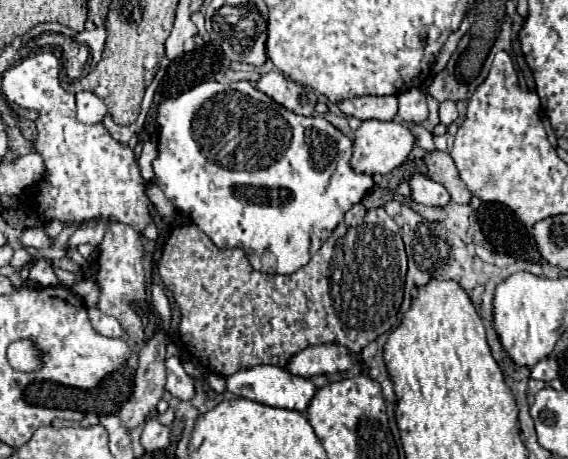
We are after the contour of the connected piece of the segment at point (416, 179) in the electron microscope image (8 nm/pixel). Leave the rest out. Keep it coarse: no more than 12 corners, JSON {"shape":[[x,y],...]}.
{"shape":[[411,174],[411,198],[445,206],[451,196],[425,174]]}

